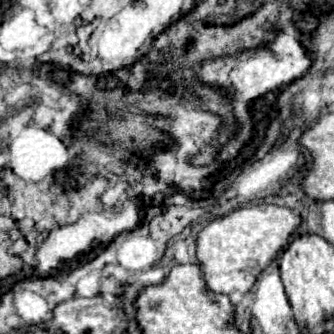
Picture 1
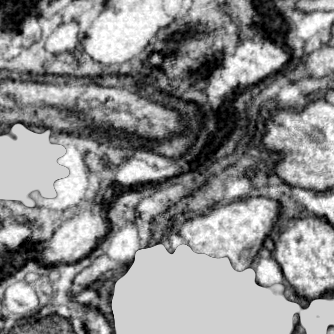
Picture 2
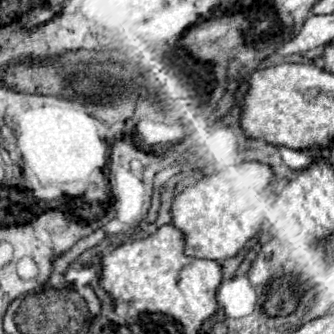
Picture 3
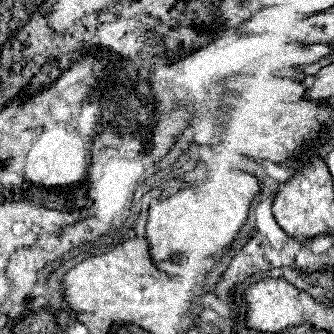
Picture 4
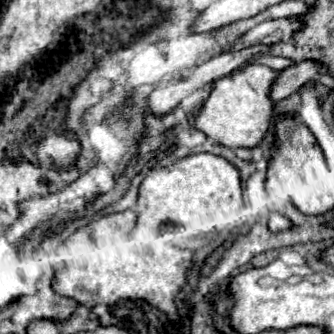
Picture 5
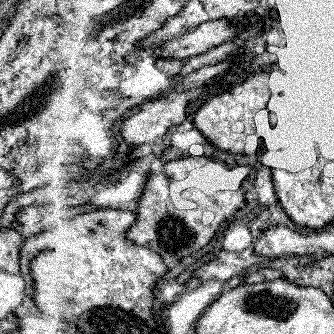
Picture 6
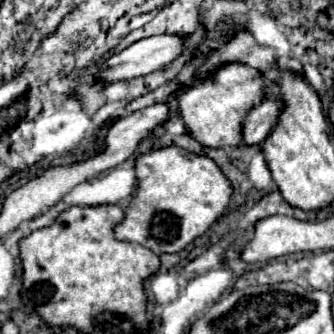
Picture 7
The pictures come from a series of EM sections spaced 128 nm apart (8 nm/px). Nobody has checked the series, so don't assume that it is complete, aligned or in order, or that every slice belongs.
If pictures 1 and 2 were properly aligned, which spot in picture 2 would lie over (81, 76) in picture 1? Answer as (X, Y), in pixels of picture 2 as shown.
(68, 75)

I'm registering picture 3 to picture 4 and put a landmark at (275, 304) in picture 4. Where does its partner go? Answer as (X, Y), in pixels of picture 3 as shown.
(291, 296)

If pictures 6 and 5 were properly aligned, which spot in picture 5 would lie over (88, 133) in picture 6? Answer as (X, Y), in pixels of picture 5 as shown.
(78, 130)

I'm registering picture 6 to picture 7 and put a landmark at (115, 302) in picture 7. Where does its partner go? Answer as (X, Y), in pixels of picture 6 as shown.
(117, 301)

